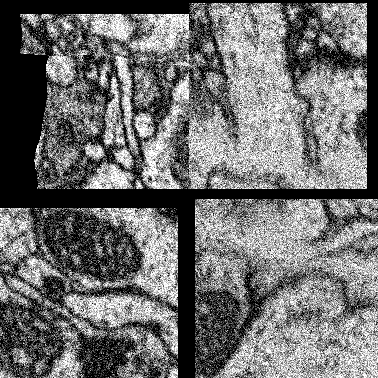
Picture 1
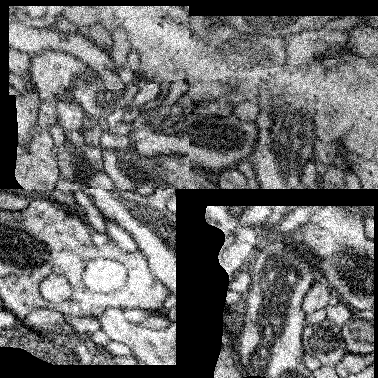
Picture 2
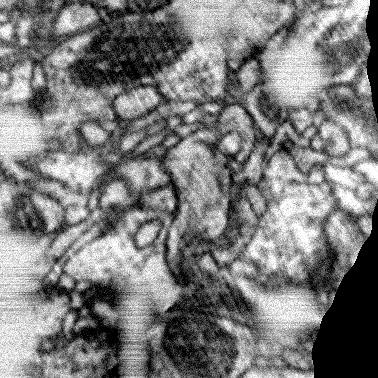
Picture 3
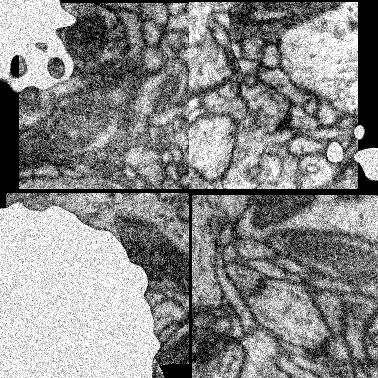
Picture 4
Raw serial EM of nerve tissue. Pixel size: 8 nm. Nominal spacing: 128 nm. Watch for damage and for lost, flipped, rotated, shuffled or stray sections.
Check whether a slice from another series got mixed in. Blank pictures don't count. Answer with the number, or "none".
1

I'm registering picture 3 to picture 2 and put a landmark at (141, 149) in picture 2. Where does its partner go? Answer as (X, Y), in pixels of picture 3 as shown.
(69, 144)

